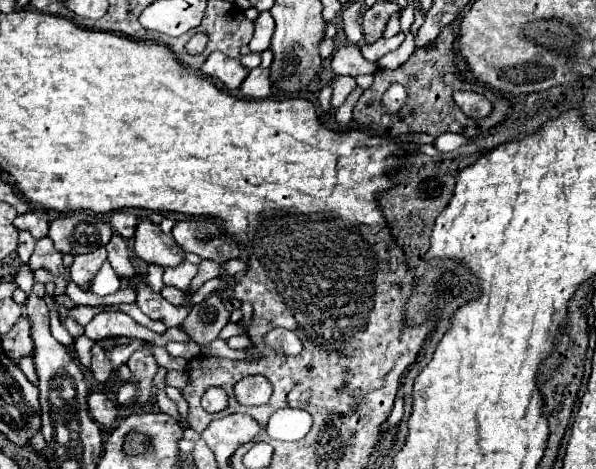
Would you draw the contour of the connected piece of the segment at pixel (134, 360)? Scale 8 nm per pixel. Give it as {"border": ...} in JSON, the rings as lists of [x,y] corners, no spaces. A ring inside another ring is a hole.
{"border":[[[146,342],[146,346],[142,346],[140,350],[136,350],[130,360],[126,362],[126,366],[130,368],[130,372],[134,374],[134,382],[138,386],[138,396],[136,396],[136,404],[146,404],[146,400],[150,398],[152,392],[152,380],[158,372],[158,362],[154,360],[152,352],[150,352],[152,344]]]}

